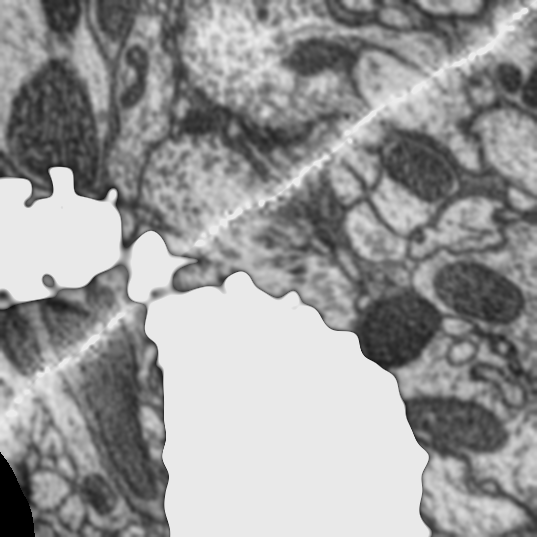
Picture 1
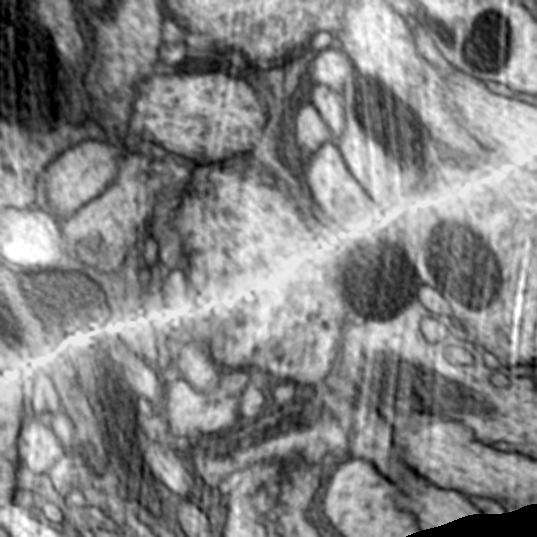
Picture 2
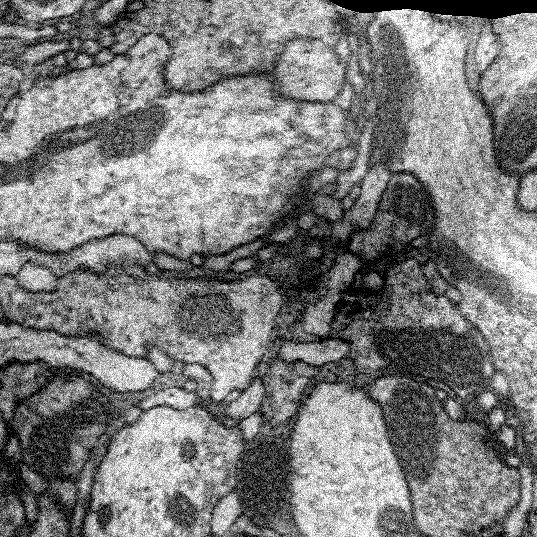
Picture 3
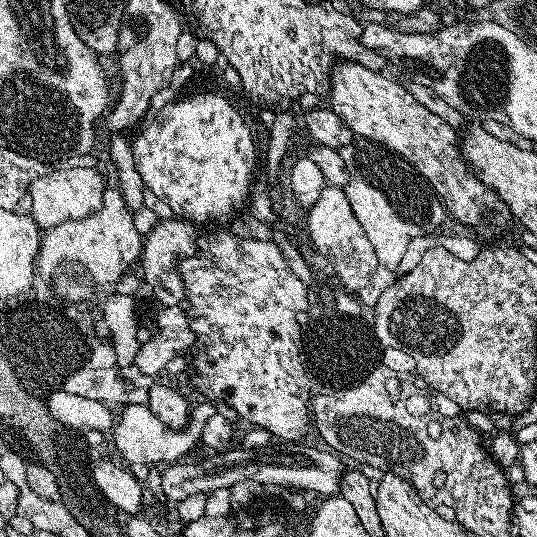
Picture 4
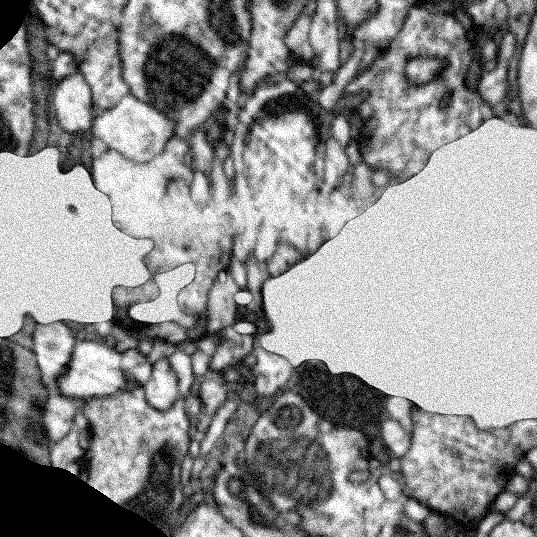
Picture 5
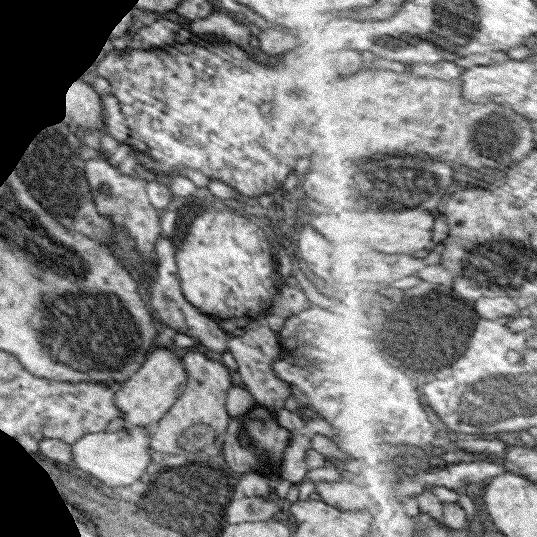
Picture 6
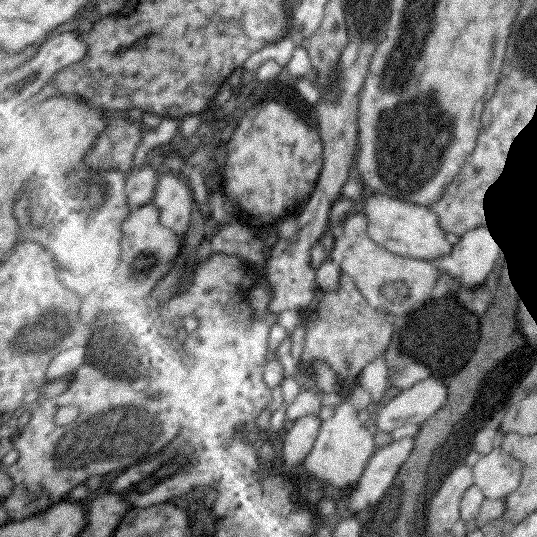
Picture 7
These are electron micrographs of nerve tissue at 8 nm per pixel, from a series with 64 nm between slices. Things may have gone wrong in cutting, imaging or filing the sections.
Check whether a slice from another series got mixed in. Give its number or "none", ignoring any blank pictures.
3

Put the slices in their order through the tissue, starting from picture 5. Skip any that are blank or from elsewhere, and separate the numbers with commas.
5, 7, 6, 4, 2, 1

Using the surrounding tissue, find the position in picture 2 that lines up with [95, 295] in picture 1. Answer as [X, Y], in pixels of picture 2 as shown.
[77, 253]

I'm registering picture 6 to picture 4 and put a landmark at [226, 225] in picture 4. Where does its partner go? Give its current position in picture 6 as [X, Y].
[276, 306]

